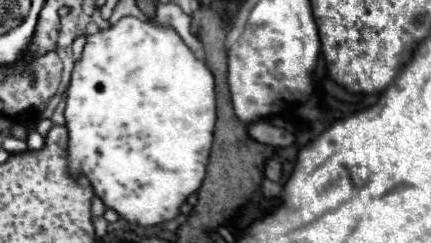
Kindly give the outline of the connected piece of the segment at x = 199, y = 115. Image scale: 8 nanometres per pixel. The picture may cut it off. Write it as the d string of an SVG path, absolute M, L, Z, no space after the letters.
M122 17L116 25L110 25L106 29L100 29L94 35L88 35L82 57L74 63L70 87L66 93L66 129L68 129L68 173L78 179L78 173L84 173L90 179L90 185L94 189L94 195L102 199L102 203L108 209L114 209L122 219L128 223L140 225L140 227L154 227L166 221L172 221L180 215L180 207L186 201L186 197L204 181L210 149L212 149L212 133L216 123L216 97L214 97L214 77L208 71L204 61L198 61L194 53L188 49L188 45L180 39L180 35L170 25L158 25L154 21L140 21L138 17Z

